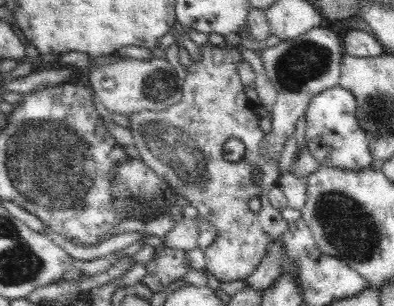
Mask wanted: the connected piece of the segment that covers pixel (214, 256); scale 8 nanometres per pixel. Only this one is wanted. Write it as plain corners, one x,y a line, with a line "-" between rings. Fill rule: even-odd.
210,42
202,49
202,61
191,63
187,69
183,83
183,98
175,106
167,107
162,111
146,111
143,115
127,115
113,113
115,124
129,128
135,133
135,145
140,151
142,163
151,167
172,189
198,209
198,216
202,220
212,222
217,227
216,239
204,249
206,254
205,271
220,283
234,283
248,281
254,274
261,260
267,253
267,246
282,236
288,229
289,223
282,218
280,210
274,210
270,203
268,192
277,185
278,162
266,162
260,154
260,145
264,132
258,126
258,119
253,109
257,103
246,98
236,63
243,61
238,46
229,44
214,46
-
230,138
240,139
246,145
246,155
238,163
226,161
222,145
-
253,169
260,169
260,177
253,180
-
258,197
262,207
258,213
250,212
248,199

